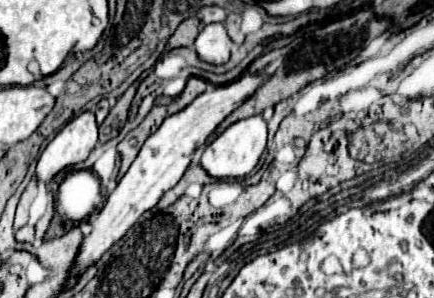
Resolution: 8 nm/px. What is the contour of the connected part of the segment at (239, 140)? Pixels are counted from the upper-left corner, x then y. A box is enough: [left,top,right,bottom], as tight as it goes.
[201,115,267,179]

